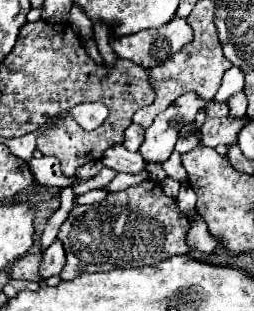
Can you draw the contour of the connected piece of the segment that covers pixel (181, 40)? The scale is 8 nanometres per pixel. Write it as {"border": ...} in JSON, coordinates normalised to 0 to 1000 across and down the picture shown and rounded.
{"border":[[[673,61],[657,80],[618,87],[618,113],[524,113],[524,119],[437,119],[437,151],[461,183],[508,190],[571,222],[650,203],[673,177],[713,164],[760,125],[760,106],[728,61]]]}

